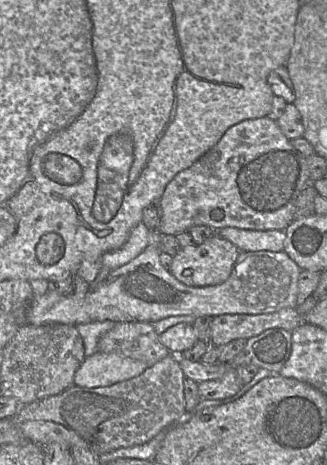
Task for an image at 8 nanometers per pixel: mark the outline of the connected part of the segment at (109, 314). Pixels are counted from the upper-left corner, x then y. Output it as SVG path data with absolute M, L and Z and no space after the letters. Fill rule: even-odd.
M155 233L151 243L136 258L111 271L104 281L90 288L83 298L61 295L48 290L43 295L35 295L27 312L27 324L61 323L78 325L93 321L111 320L114 322L156 322L166 317L190 315L215 317L226 314L259 315L279 311L283 308L296 308L298 296L298 278L302 269L283 251L240 252L229 278L219 285L192 287L178 281L160 262L160 233Z

